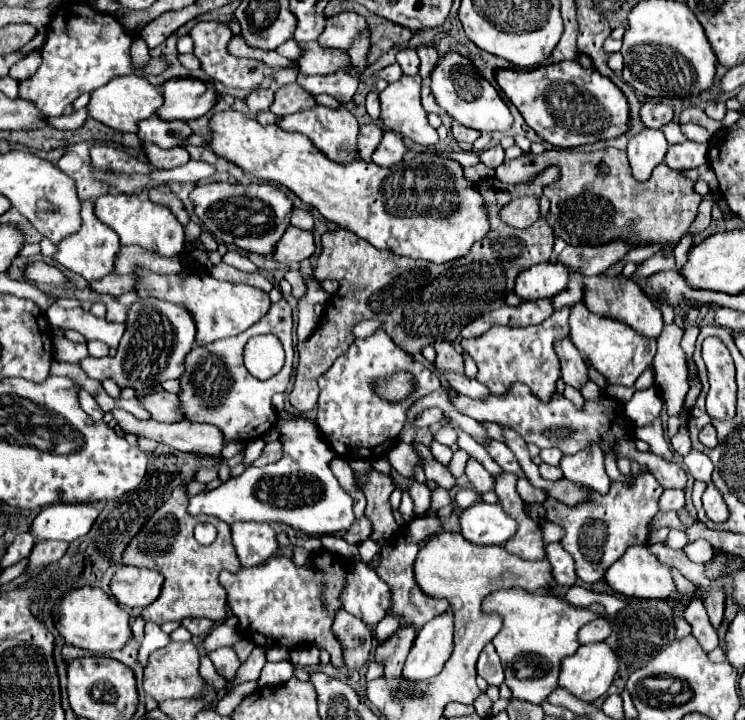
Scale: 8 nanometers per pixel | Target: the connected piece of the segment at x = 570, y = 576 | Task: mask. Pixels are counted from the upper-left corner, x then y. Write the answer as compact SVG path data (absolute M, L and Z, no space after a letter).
M554 542L546 546L546 558L552 566L552 578L556 584L560 586L574 586L576 582L576 572L574 572L574 564L572 564L572 556L568 556L568 552L564 552L564 548Z

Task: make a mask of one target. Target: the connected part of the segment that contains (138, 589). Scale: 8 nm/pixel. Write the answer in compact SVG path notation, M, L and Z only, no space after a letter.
M124 566L112 576L110 592L126 608L146 608L158 598L162 582L164 578L158 572Z

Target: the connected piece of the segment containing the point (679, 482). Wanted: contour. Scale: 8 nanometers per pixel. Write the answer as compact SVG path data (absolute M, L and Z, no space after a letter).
M516 384L516 388L512 388L512 396L504 396L504 400L500 400L498 396L490 396L488 400L472 400L468 396L458 394L456 390L448 390L448 398L450 404L474 418L474 420L490 420L496 424L508 424L514 430L518 430L522 434L522 438L530 444L534 442L540 448L560 448L564 454L574 454L580 448L586 448L586 444L590 442L598 442L604 450L608 450L610 446L616 448L618 458L632 458L636 462L640 462L642 466L646 466L654 478L660 482L662 488L686 488L686 472L680 464L676 462L666 462L660 460L658 456L650 454L650 452L638 452L634 446L634 438L632 438L632 422L628 422L628 416L624 416L624 404L620 400L614 398L604 398L600 402L586 402L586 408L580 412L574 408L574 404L570 400L566 400L564 396L554 396L548 404L540 404L540 400L536 400L536 396L532 396L532 392L528 392L528 388L524 388L524 384Z

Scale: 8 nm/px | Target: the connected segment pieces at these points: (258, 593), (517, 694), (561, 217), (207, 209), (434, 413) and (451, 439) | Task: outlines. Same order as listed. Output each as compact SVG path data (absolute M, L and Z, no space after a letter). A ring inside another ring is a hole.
M322 550L312 556L312 564L306 568L294 566L294 562L286 556L272 556L260 566L240 568L236 574L224 572L220 576L220 584L228 592L228 604L234 616L240 622L240 630L244 636L252 638L258 646L298 646L298 644L316 644L330 652L332 666L342 668L342 652L334 634L330 632L334 612L340 608L340 590L344 586L348 564L328 552ZM324 588L326 608L320 604L320 594Z
M520 588L492 592L484 598L482 610L502 618L502 630L496 634L494 646L506 674L504 682L510 686L514 698L532 704L542 704L558 686L560 660L578 650L578 628L596 616L592 610L576 608L558 596L544 596Z
M554 148L546 150L540 156L522 154L516 160L506 160L504 164L500 164L496 168L496 178L530 180L530 176L534 176L550 164L562 168L562 180L546 190L546 196L552 202L546 222L558 238L570 244L560 254L560 258L554 260L556 264L562 264L576 274L598 276L630 250L626 244L634 248L660 244L660 252L664 256L674 253L677 269L680 270L686 264L688 251L693 244L693 235L686 232L696 220L698 204L702 202L702 196L694 192L694 182L688 182L680 172L674 172L664 164L654 168L650 180L638 182L632 176L626 152L618 148L604 148L596 152ZM620 240L624 240L626 244L620 244ZM602 244L604 248L588 248Z
M206 182L196 184L196 188L190 192L190 200L202 226L216 240L222 240L226 246L236 246L240 252L270 254L272 244L280 240L284 228L290 224L288 216L292 210L292 202L280 188L272 184Z
M430 408L430 410L426 410L426 412L422 412L422 416L418 418L418 422L416 422L416 426L420 428L420 426L430 426L430 424L436 424L436 422L440 422L444 416L444 412L440 408Z
M442 428L442 430L438 430L438 432L434 434L434 440L438 440L440 444L446 444L446 446L452 446L452 444L456 444L458 436L456 436L456 432L450 430L450 428Z

